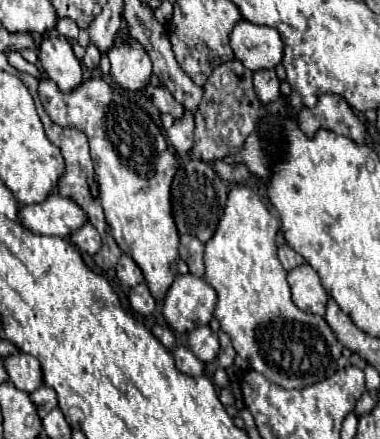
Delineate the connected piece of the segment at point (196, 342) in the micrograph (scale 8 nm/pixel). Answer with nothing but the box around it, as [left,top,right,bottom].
[189,325,219,361]

